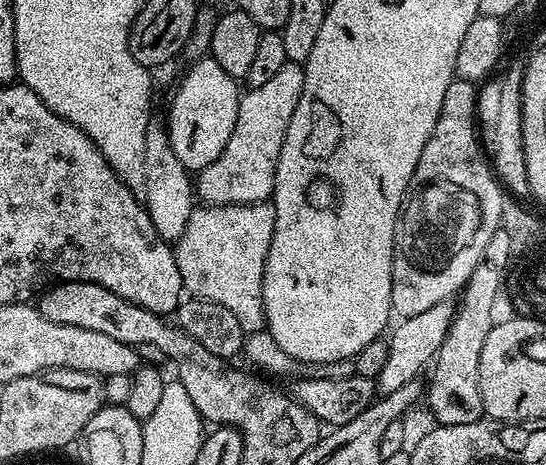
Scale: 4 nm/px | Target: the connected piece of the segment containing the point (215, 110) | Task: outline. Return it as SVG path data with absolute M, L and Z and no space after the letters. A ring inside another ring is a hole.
M198 58L191 64L194 65L183 74L170 100L170 113L164 117L164 123L172 150L176 150L176 158L180 158L180 162L184 162L191 173L197 174L220 158L224 146L228 146L232 138L240 103L240 84L211 58Z

